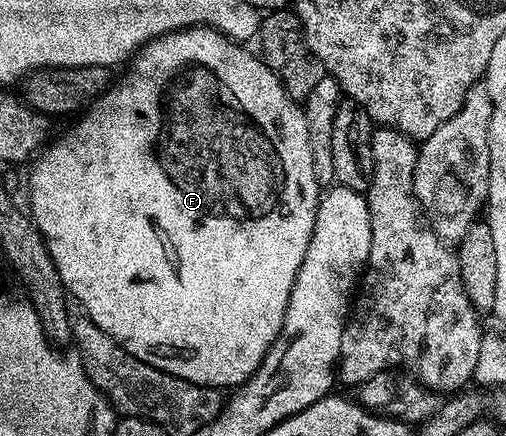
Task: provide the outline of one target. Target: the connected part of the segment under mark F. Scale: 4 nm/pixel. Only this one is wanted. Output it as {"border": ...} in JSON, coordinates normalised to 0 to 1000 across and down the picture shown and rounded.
{"border":[[[405,60],[358,64],[354,73],[334,73],[292,94],[287,106],[265,122],[253,154],[247,158],[251,165],[235,183],[231,177],[229,190],[211,209],[209,218],[194,222],[176,248],[168,250],[166,261],[152,268],[152,275],[156,273],[154,284],[142,287],[115,323],[109,319],[57,378],[57,385],[61,385],[59,477],[55,475],[55,493],[67,507],[69,518],[75,521],[75,534],[87,546],[103,601],[123,640],[123,654],[130,658],[132,672],[144,686],[148,679],[162,695],[162,706],[170,713],[164,718],[182,741],[198,748],[198,757],[206,757],[206,766],[213,766],[245,803],[253,803],[253,812],[277,821],[277,830],[292,830],[348,867],[393,881],[399,890],[427,890],[433,894],[460,894],[472,881],[482,878],[488,867],[500,862],[504,849],[514,839],[514,830],[530,812],[538,784],[553,766],[557,741],[561,739],[561,720],[569,711],[569,683],[577,674],[577,656],[585,647],[585,628],[593,619],[593,601],[601,601],[601,573],[609,573],[609,555],[617,546],[617,518],[625,518],[625,482],[632,456],[632,424],[625,399],[617,390],[617,335],[609,326],[609,289],[605,287],[605,261],[599,241],[567,216],[561,197],[551,188],[547,170],[528,151],[516,126],[502,122],[500,128],[486,110],[492,108],[460,92],[449,92],[437,73]]]}

